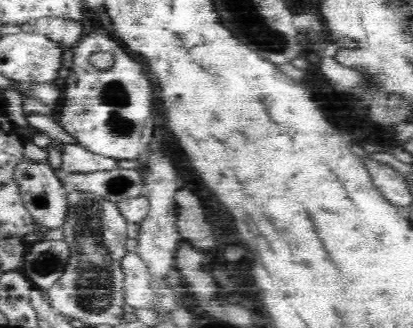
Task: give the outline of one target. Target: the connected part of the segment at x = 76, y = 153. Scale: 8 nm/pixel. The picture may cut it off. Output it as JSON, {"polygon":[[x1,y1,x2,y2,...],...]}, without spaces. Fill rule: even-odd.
{"polygon":[[78,143,68,144,61,153,60,163,62,173,93,172,104,169,116,169,119,160,94,153]]}

